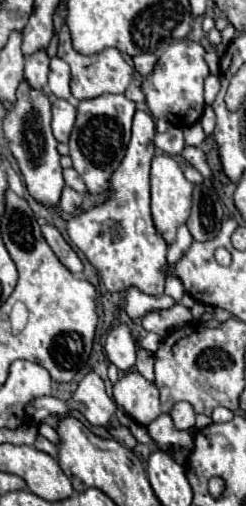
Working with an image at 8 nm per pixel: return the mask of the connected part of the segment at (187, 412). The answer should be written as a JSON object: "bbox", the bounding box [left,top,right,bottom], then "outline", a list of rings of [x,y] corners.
{"bbox":[170,401,196,431],"outline":[[[182,401],[182,403],[176,403],[174,405],[174,409],[170,411],[170,417],[174,421],[174,429],[184,431],[184,429],[192,429],[194,427],[196,413],[194,413],[194,409],[192,409],[190,403]]]}

